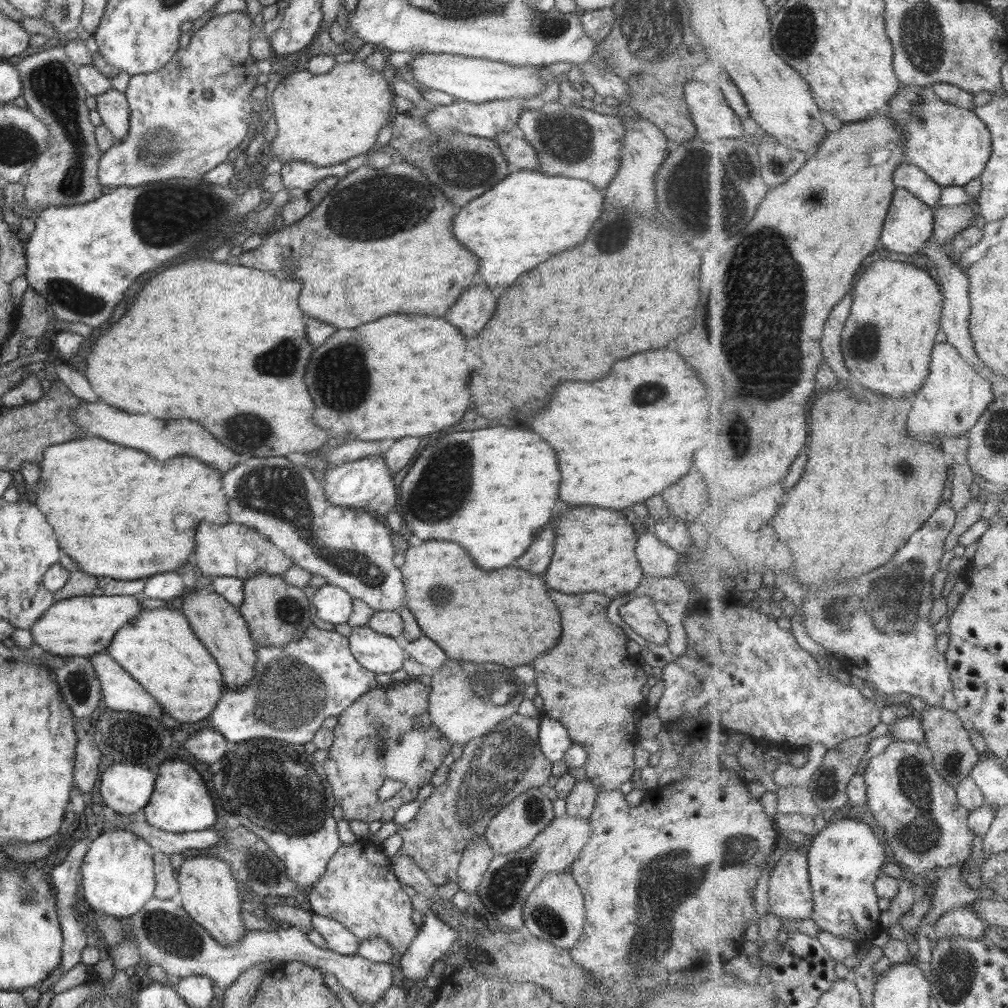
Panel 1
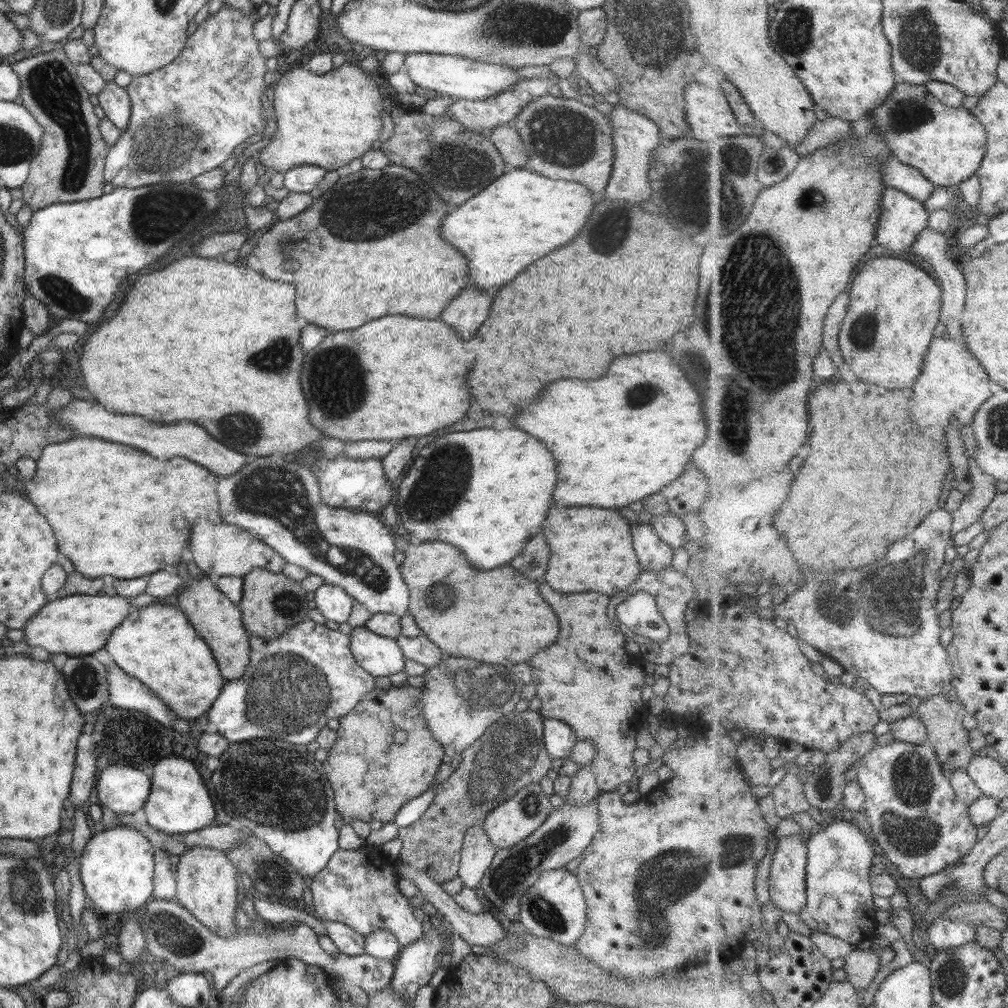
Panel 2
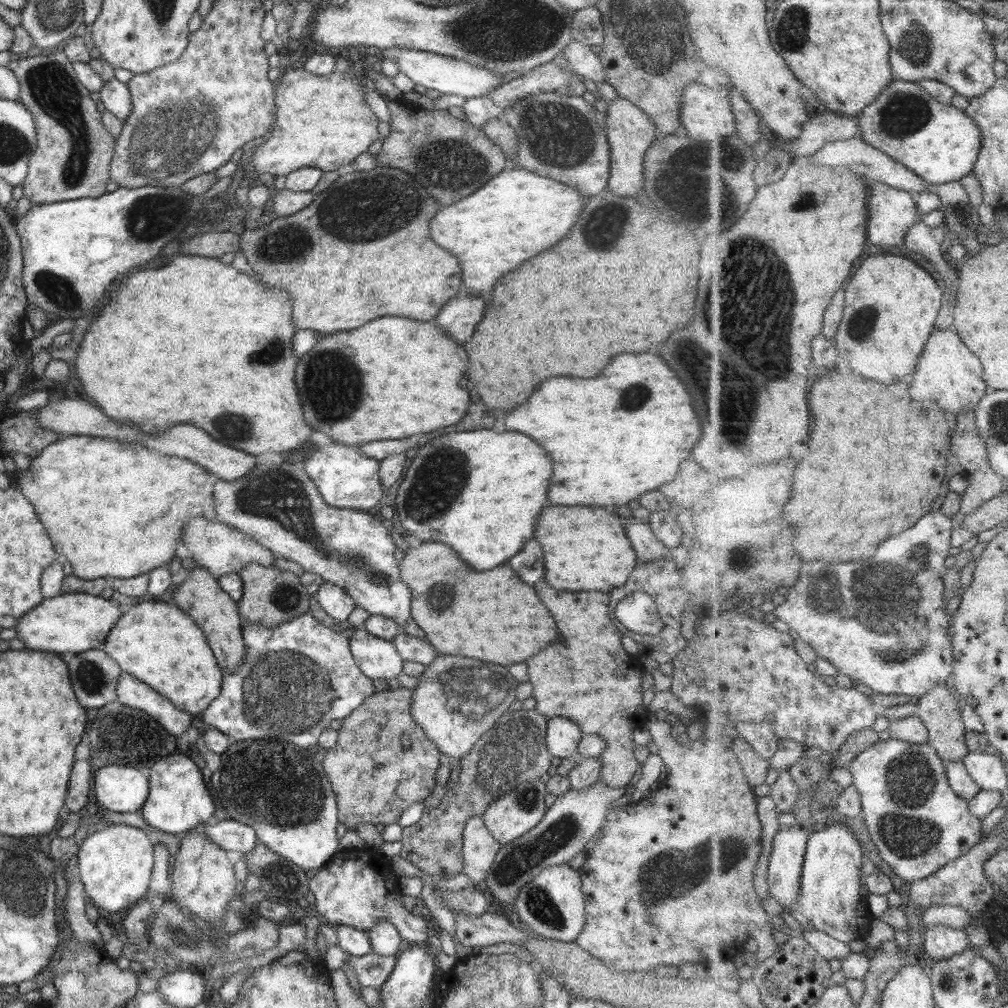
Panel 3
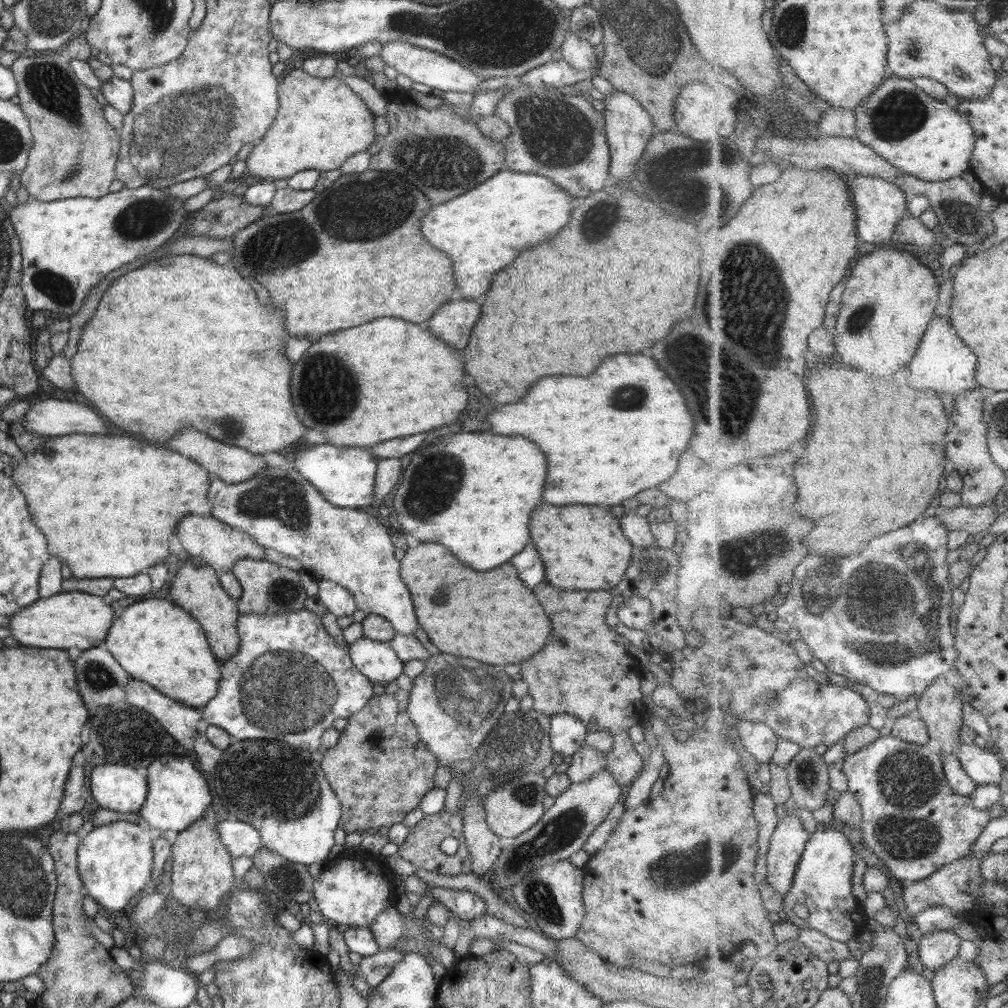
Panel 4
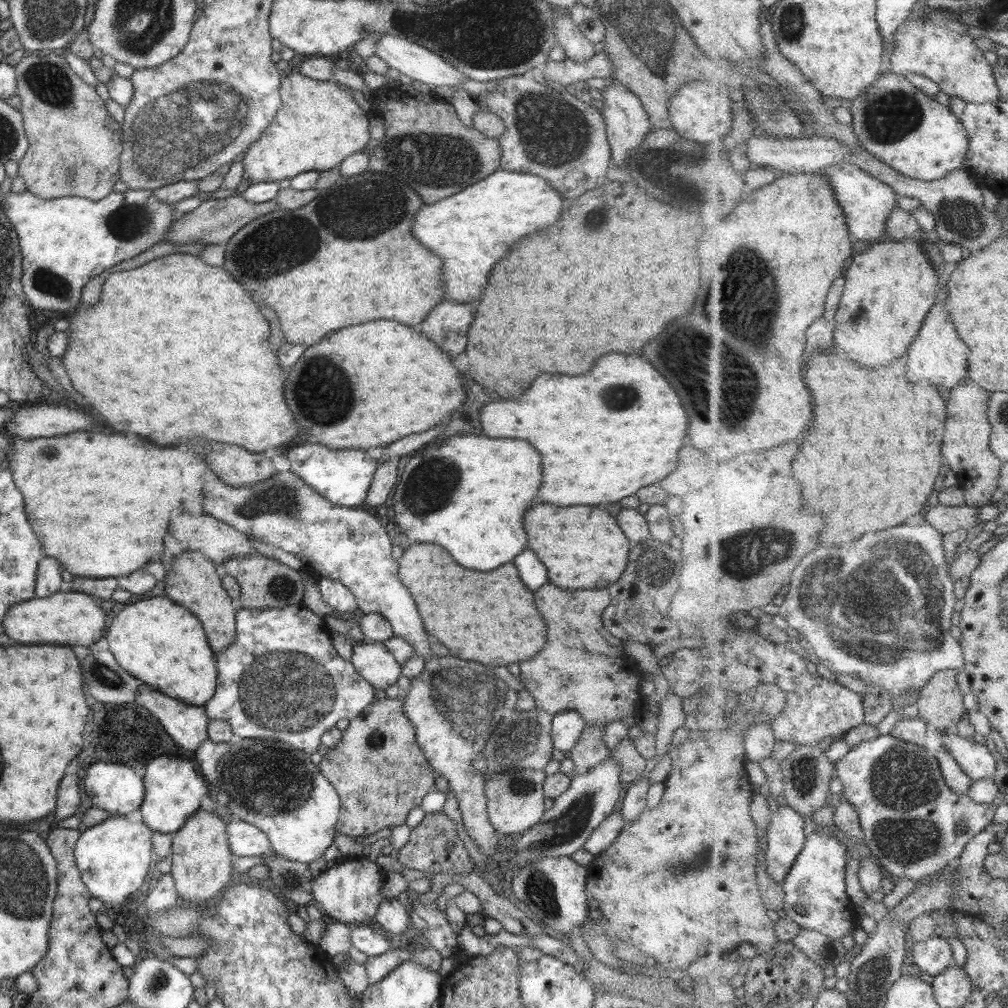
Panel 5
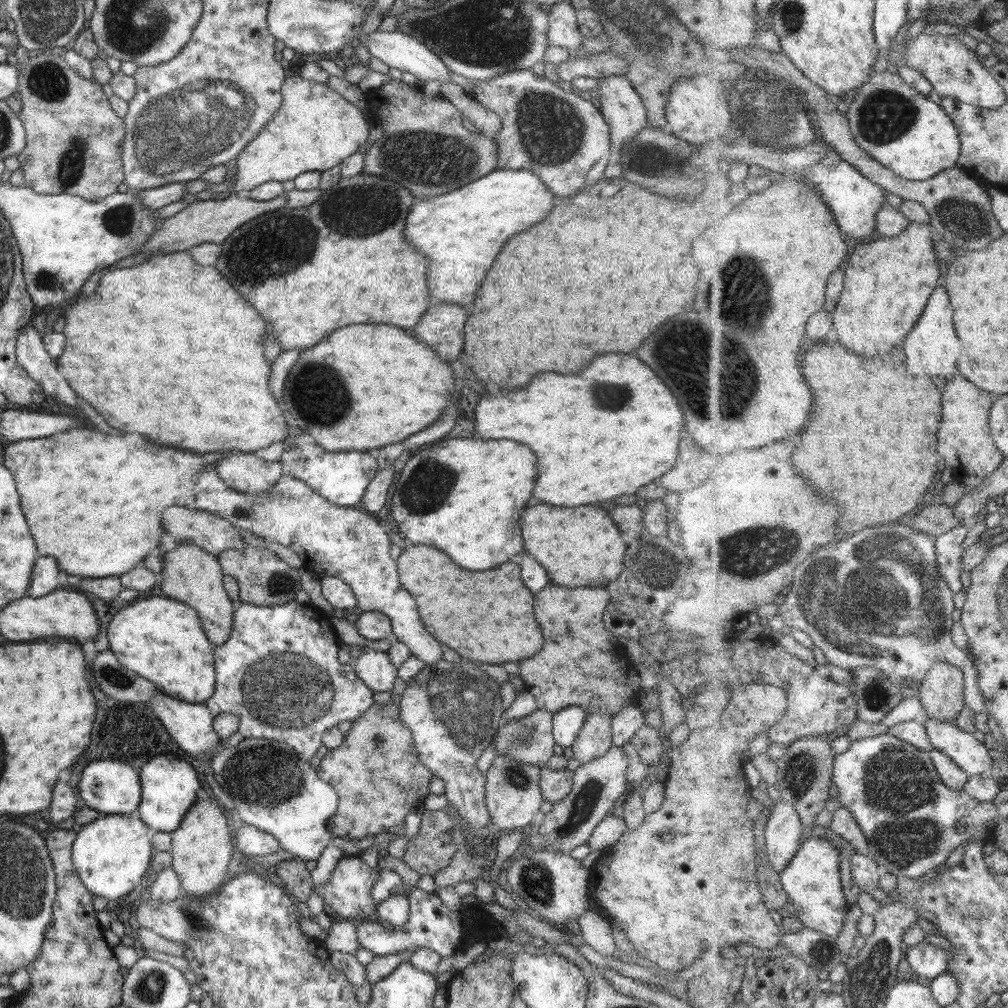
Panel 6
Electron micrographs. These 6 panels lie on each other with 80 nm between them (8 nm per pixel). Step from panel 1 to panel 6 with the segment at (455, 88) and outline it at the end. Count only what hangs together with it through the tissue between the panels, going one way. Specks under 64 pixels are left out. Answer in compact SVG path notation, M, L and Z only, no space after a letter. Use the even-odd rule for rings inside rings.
M375 30L365 36L357 36L359 43L366 48L371 58L409 72L421 81L438 80L447 82L447 67L427 46L415 38L401 32L379 32Z

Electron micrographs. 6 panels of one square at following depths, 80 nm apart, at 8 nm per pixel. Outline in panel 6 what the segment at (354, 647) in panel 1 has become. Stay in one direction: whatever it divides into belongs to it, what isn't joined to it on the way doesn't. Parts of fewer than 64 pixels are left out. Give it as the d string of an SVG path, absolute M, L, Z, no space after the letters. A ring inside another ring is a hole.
M365 648L355 659L352 669L357 678L374 692L391 692L396 668L389 662L386 651Z

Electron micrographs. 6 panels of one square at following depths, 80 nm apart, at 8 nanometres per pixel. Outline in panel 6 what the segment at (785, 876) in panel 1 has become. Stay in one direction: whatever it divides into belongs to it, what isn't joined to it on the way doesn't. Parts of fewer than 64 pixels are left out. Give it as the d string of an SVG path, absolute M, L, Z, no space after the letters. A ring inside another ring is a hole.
M781 800L772 808L765 829L767 859L777 872L792 863L806 838L800 813L787 801Z

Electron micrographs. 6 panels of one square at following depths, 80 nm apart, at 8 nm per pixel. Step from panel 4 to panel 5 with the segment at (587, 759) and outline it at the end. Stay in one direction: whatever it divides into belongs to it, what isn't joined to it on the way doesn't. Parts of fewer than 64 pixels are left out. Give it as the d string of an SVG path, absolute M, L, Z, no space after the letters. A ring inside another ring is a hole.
M586 726L585 730L581 732L577 744L569 751L569 759L573 761L574 769L570 774L570 778L573 776L579 776L579 774L585 774L592 766L599 764L610 755L610 751L605 748L603 744L603 732L601 732L602 726Z

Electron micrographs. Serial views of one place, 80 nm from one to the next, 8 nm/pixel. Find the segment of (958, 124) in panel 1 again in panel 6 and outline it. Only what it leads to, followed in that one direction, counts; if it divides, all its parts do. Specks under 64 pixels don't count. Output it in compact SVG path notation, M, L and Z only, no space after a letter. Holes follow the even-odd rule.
M873 71L869 82L857 90L847 111L848 121L857 144L875 160L909 180L927 180L939 172L954 167L961 154L960 129L949 113L940 105L929 100L927 95L913 88L908 81L892 71Z

